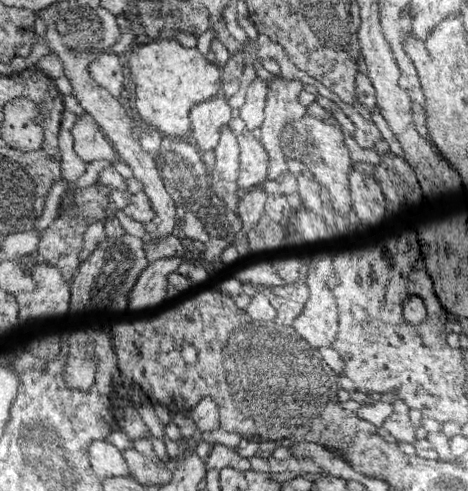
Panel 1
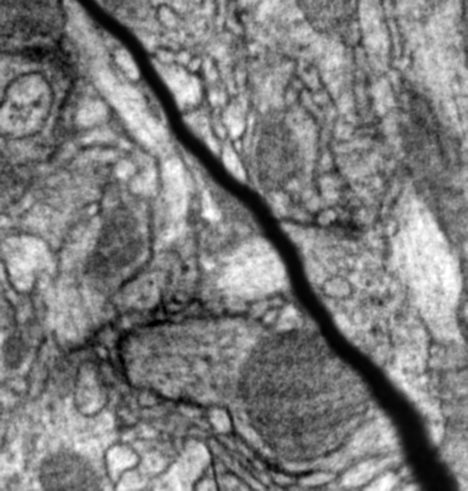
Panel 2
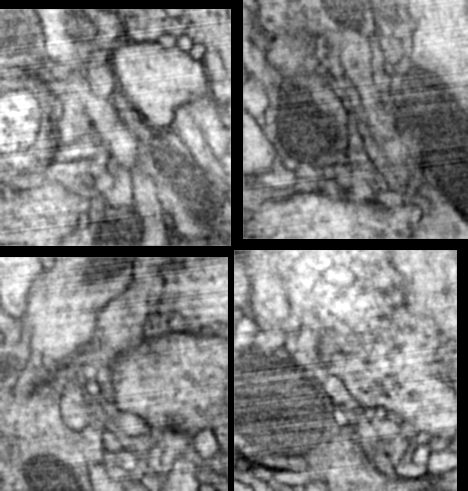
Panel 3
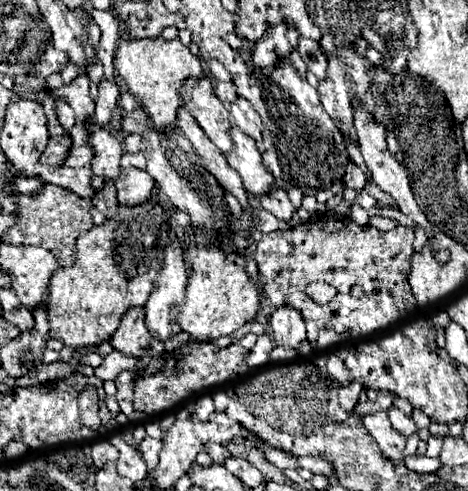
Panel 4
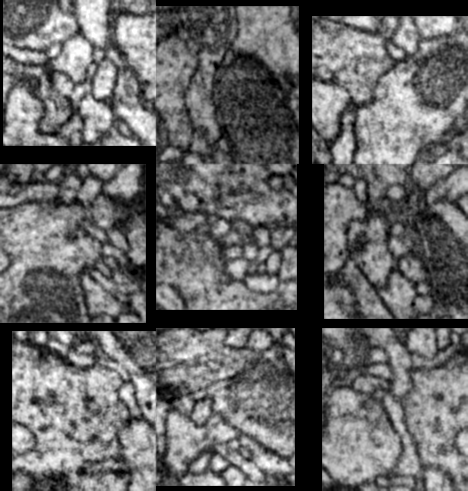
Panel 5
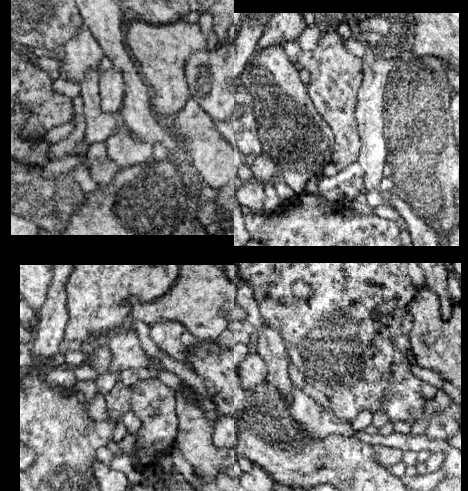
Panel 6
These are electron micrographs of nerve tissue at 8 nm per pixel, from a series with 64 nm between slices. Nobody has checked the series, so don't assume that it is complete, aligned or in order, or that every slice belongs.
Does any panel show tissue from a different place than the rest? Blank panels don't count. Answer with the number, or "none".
none

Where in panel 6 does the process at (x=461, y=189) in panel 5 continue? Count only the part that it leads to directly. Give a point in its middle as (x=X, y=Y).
(x=287, y=25)

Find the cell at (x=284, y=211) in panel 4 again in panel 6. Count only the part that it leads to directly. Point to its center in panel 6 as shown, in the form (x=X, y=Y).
(x=251, y=195)

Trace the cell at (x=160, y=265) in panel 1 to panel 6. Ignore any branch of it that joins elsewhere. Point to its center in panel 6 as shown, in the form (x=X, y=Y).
(x=125, y=348)

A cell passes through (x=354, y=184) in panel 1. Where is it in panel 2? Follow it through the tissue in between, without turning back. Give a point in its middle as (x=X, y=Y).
(x=329, y=186)

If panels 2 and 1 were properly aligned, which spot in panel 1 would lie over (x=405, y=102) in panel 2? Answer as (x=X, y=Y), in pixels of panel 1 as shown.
(x=419, y=125)

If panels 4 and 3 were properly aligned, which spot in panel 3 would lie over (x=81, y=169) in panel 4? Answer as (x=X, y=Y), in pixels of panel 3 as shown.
(x=69, y=164)

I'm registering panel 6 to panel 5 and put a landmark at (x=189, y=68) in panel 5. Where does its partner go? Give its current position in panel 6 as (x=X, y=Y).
(x=358, y=75)

